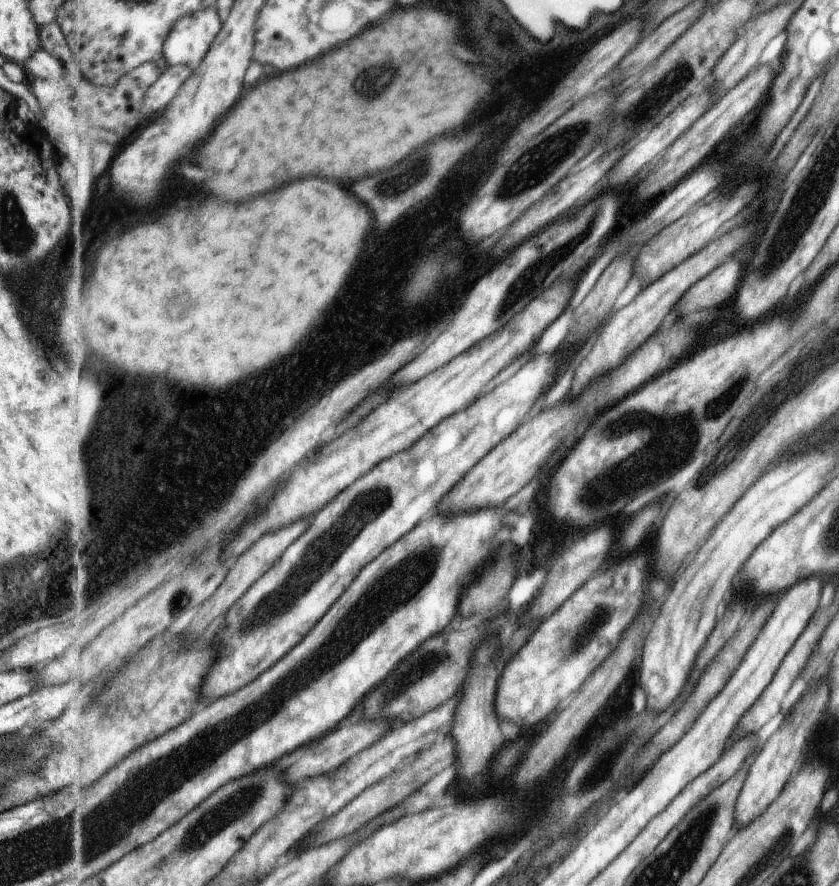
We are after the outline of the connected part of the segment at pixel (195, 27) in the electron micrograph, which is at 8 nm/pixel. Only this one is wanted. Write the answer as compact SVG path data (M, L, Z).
M215 7L185 16L176 24L165 42L164 58L168 66L199 66L222 28L223 22Z

